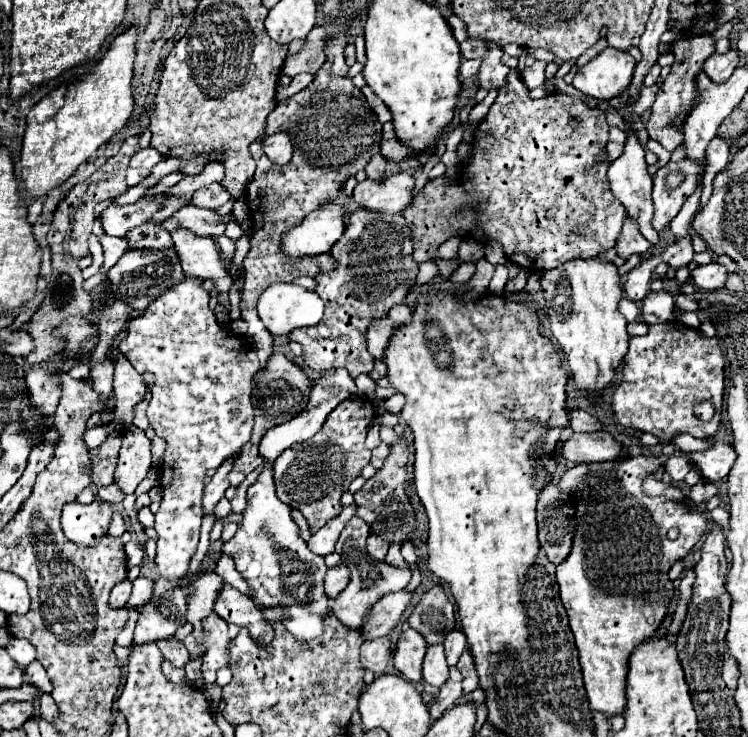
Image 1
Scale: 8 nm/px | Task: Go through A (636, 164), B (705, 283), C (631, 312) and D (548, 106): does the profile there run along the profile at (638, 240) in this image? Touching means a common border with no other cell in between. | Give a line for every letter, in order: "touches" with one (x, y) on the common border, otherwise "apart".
A: touches (639, 230)
B: apart
C: apart
D: touches (619, 232)

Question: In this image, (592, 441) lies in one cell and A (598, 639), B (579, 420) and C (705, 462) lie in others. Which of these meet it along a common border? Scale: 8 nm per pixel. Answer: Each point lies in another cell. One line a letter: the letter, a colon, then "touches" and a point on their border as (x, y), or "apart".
A: touches (599, 461)
B: touches (588, 432)
C: apart

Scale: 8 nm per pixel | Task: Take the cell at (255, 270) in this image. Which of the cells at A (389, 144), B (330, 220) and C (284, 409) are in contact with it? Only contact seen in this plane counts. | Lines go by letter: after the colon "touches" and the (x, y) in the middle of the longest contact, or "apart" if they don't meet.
A: touches (381, 139)
B: touches (296, 225)
C: touches (267, 361)

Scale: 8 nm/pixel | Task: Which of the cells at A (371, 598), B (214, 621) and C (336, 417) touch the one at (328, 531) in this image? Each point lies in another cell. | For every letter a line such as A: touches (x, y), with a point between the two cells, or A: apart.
A: touches (341, 531)
B: apart
C: touches (328, 521)

